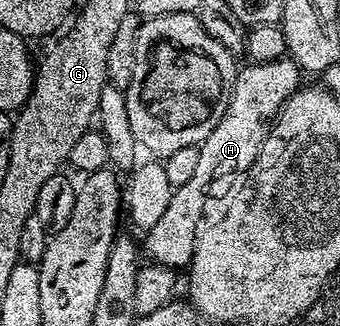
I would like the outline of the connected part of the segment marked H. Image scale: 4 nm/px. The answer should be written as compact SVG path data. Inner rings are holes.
M289 58L274 60L268 64L248 63L248 68L238 73L235 89L231 95L221 122L198 145L201 159L197 165L197 174L185 182L185 186L175 189L173 198L157 226L146 229L147 241L141 248L148 261L161 264L172 270L186 269L193 258L195 239L199 229L199 220L203 217L205 206L216 196L226 196L234 192L237 185L251 171L257 154L265 142L267 133L283 103L300 87L301 69Z

